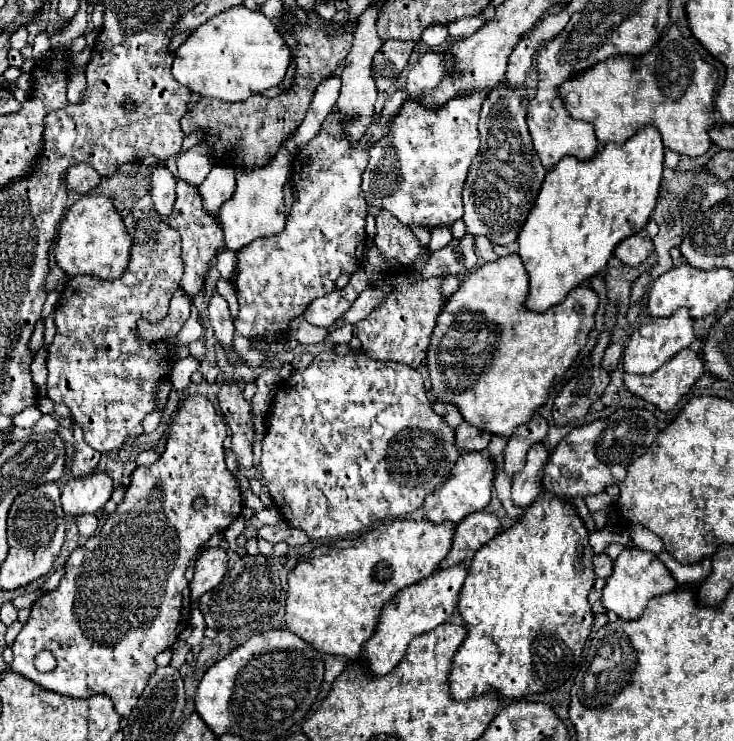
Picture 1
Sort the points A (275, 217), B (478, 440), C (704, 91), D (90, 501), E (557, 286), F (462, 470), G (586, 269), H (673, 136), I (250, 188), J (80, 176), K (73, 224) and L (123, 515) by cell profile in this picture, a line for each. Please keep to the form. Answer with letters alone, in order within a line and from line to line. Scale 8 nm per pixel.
A I
B
C H
D
E G
F
J
K
L

